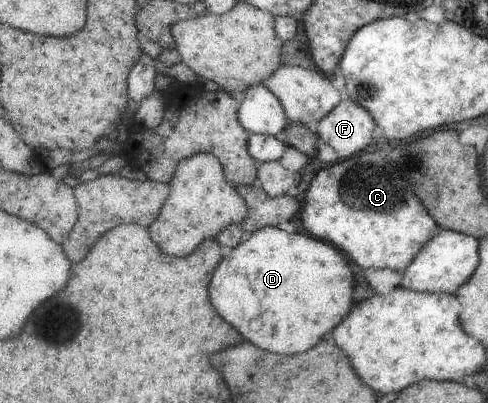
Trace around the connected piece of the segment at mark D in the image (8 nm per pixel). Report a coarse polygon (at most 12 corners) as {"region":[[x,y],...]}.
{"region":[[264,227],[216,270],[216,310],[264,350],[314,348],[353,309],[352,270]]}

